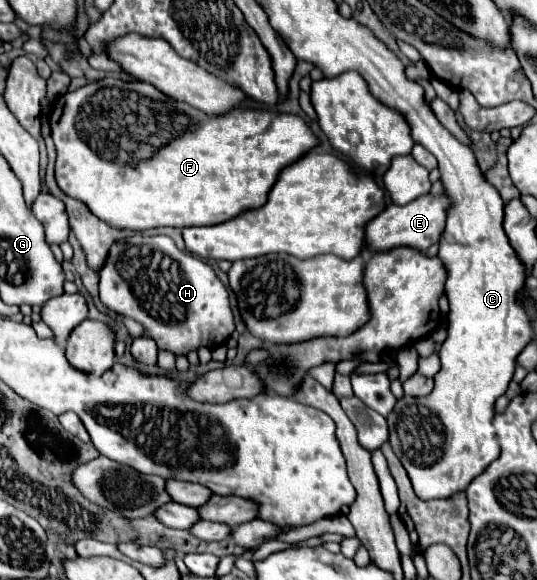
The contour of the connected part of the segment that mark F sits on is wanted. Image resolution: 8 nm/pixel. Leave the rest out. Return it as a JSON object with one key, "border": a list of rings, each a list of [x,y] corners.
{"border":[[[106,77],[96,83],[84,85],[76,91],[70,91],[64,97],[58,97],[52,103],[52,107],[54,109],[50,111],[50,131],[52,131],[52,139],[56,143],[56,153],[58,153],[56,181],[58,181],[60,189],[64,193],[68,193],[70,197],[78,197],[80,201],[84,201],[88,205],[88,209],[96,217],[102,217],[106,223],[120,227],[120,229],[134,229],[134,231],[144,231],[144,229],[152,229],[152,227],[214,225],[214,223],[230,221],[244,211],[258,209],[268,201],[268,193],[274,187],[280,171],[284,167],[288,167],[290,163],[296,163],[308,151],[312,151],[314,147],[320,145],[318,137],[310,131],[310,127],[306,125],[306,121],[300,115],[278,113],[278,111],[270,111],[270,109],[244,109],[244,107],[234,107],[234,109],[230,109],[230,113],[224,113],[224,115],[206,115],[206,113],[190,107],[184,101],[176,101],[176,99],[164,95],[162,91],[158,91],[156,87],[152,87],[150,83],[144,83],[144,81],[124,81],[124,79]]]}

